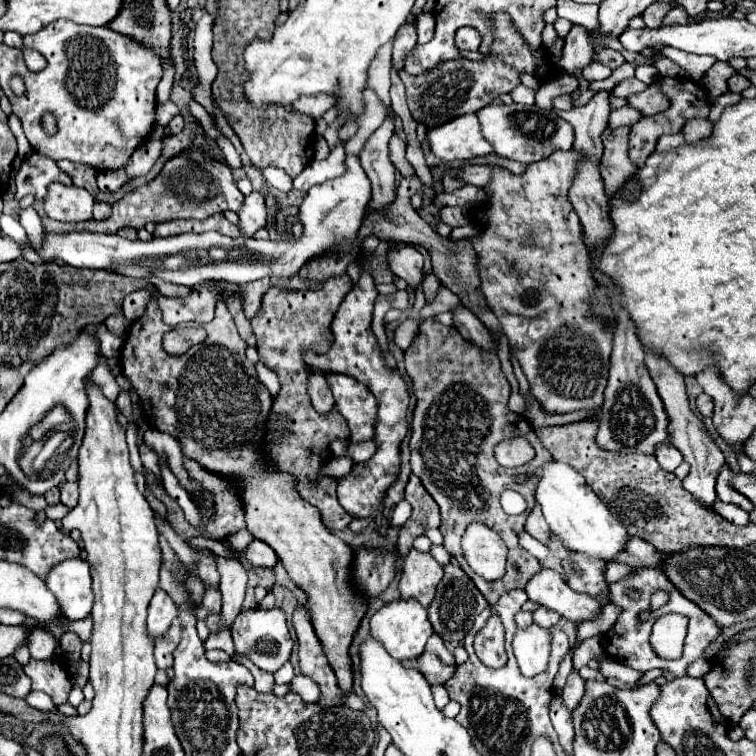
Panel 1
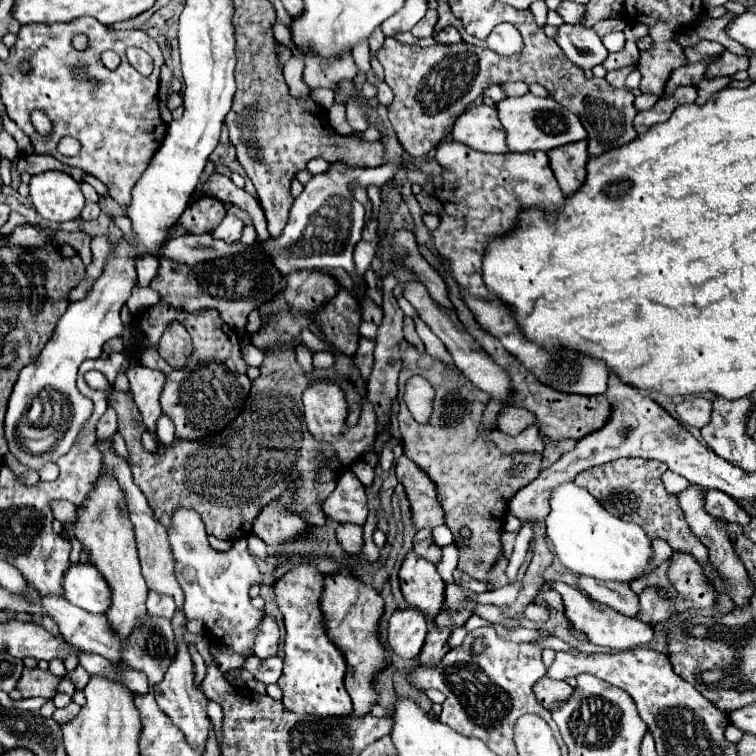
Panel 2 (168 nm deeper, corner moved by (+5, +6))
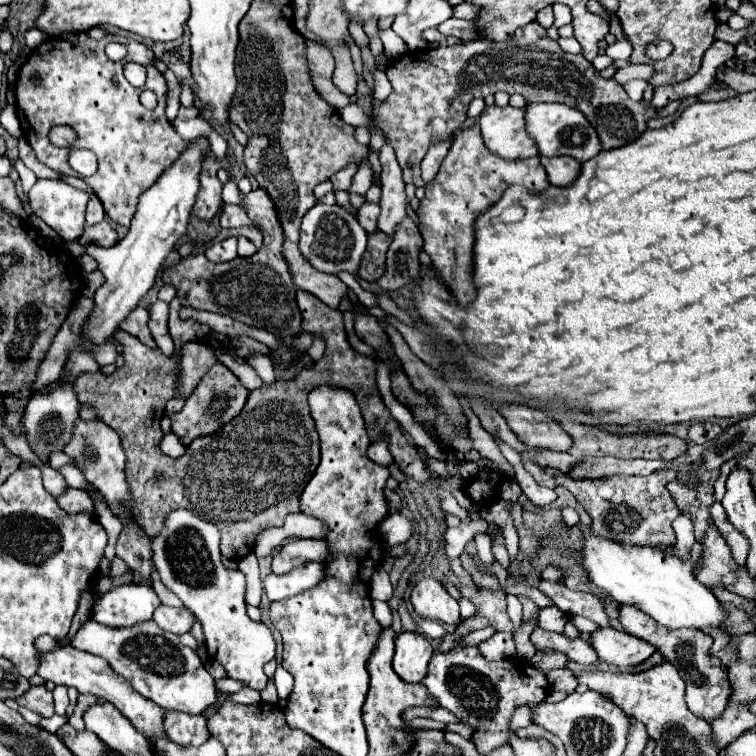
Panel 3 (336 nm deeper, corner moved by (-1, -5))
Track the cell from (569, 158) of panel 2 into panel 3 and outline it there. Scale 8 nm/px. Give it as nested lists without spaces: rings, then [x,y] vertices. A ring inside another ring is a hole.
[[[570,156],[541,158],[541,164],[547,170],[549,182],[559,188],[571,186],[575,182],[575,176],[579,176],[579,170],[581,170],[581,164]]]

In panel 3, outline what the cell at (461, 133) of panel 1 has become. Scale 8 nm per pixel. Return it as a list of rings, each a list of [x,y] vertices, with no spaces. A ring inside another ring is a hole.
[[[487,106],[479,128],[487,150],[503,160],[525,160],[539,156],[533,140],[523,132],[523,108]]]

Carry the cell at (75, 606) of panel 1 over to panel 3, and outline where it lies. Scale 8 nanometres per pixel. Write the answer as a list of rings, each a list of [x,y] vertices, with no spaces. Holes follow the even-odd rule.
[[[121,584],[105,594],[99,594],[93,602],[89,618],[115,628],[133,626],[151,620],[153,610],[161,604],[155,590],[147,584]]]

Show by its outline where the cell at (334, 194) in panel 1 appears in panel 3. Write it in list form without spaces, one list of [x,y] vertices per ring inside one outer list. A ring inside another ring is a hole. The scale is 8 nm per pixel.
[[[315,204],[303,216],[299,250],[317,272],[327,272],[327,274],[349,272],[355,276],[365,248],[367,248],[367,232],[363,228],[355,228],[355,216],[347,212],[343,206]]]

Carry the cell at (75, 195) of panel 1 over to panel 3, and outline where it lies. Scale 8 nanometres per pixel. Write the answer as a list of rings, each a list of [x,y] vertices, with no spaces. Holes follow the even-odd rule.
[[[37,180],[29,192],[29,208],[63,240],[77,240],[85,228],[89,196],[63,180]]]

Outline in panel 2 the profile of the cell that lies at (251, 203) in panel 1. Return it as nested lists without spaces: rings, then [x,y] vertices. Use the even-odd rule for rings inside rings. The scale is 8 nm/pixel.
[[[227,213],[225,219],[211,231],[211,235],[213,235],[213,239],[223,239],[223,241],[235,243],[235,241],[239,241],[243,227],[245,227],[245,225],[243,225],[241,219],[237,219],[235,215]]]

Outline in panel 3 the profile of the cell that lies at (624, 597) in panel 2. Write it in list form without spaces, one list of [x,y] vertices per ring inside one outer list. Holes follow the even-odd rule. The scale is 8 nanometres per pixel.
[[[617,606],[619,612],[619,622],[623,624],[625,632],[647,640],[649,644],[653,644],[661,656],[665,658],[665,662],[675,664],[681,678],[687,684],[687,706],[693,714],[701,716],[707,722],[713,722],[715,718],[719,718],[723,714],[723,710],[727,708],[727,702],[731,700],[731,680],[729,680],[729,672],[725,666],[721,666],[719,658],[709,654],[709,648],[713,644],[713,638],[697,628],[679,628],[679,630],[671,630],[667,626],[661,626],[659,622],[655,622],[651,616],[647,616],[645,612],[641,612],[635,606]]]

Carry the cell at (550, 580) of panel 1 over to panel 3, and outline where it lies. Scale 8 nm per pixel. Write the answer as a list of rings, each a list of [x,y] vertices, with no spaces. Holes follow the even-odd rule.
[[[611,626],[591,632],[591,646],[603,662],[615,664],[619,668],[639,664],[655,652],[655,646],[647,644],[645,640],[639,640],[627,632],[619,632]]]

